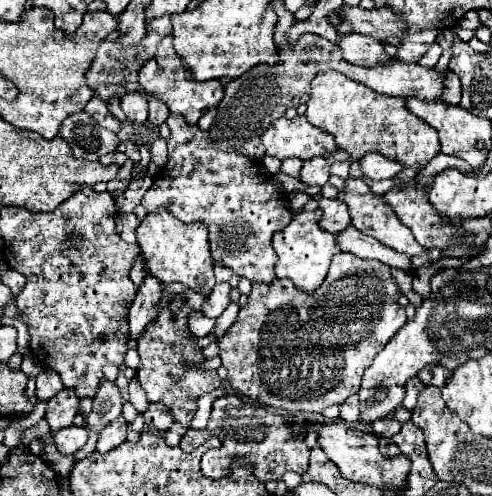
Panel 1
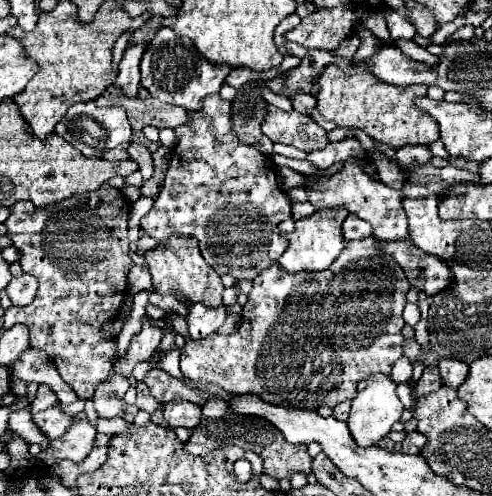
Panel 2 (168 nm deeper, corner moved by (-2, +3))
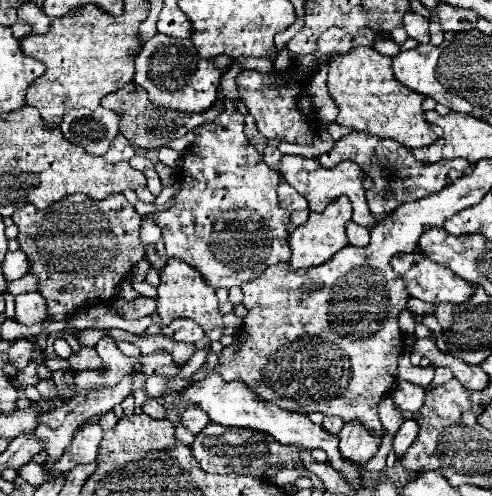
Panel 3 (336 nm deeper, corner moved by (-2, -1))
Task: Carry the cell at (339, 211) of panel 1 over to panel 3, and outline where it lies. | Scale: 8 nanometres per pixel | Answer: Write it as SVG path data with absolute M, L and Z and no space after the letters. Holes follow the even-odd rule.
M352 220L346 224L346 234L348 234L348 242L352 246L362 248L362 246L366 246L370 242L370 230L356 224L356 222L352 222Z

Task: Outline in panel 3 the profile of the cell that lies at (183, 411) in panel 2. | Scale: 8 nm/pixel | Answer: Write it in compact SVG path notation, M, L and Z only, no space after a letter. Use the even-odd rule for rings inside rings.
M196 406L186 408L184 414L182 414L182 424L184 424L192 434L198 434L208 422L210 422L208 414L206 414L204 410L198 410Z

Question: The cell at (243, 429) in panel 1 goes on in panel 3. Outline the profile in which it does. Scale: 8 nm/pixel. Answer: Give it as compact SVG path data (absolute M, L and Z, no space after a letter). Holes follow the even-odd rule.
M210 422L192 444L192 454L200 462L204 472L218 472L218 474L254 474L262 476L266 466L282 464L284 468L298 468L302 466L300 452L296 446L282 446L270 434L262 434L256 430L246 428L224 428Z

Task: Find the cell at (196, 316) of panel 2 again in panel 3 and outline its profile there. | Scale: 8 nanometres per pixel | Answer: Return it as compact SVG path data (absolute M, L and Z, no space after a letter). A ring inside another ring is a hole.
M178 318L174 320L170 326L164 326L164 324L152 324L148 330L144 330L140 336L152 336L152 334L162 334L162 336L168 336L176 342L198 342L204 338L202 334L202 328L200 326L194 326L194 322L190 322L188 318Z

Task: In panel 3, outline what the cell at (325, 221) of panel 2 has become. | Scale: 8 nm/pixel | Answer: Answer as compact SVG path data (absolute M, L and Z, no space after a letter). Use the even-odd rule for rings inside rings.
M340 196L338 200L330 202L322 212L310 212L308 222L304 226L298 226L290 232L288 236L288 244L292 248L292 270L300 270L300 268L310 268L310 266L318 266L328 262L338 250L342 250L344 246L348 246L348 238L344 232L346 222L352 218L352 206L350 200L346 196Z

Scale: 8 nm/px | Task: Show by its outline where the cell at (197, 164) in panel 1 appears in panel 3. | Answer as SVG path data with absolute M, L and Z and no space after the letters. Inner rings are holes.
M226 100L224 106L226 108L214 122L204 122L194 130L196 140L182 156L184 164L182 172L178 174L182 190L174 196L176 204L166 212L152 214L162 228L166 254L194 266L202 274L202 278L216 290L242 286L244 282L250 282L258 274L262 274L262 270L266 270L268 266L290 260L286 230L290 226L290 212L280 208L276 200L280 174L264 162L262 154L258 154L244 136L244 116L234 108L234 102Z

